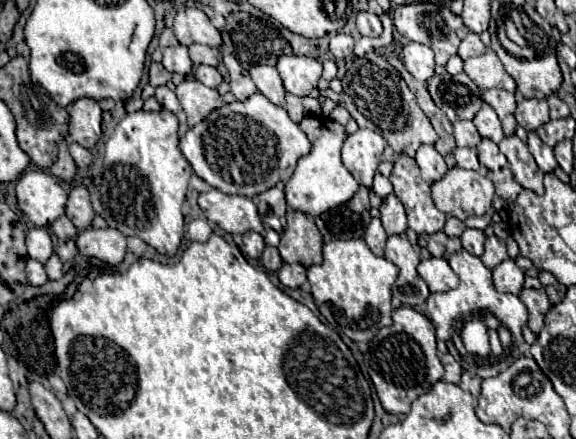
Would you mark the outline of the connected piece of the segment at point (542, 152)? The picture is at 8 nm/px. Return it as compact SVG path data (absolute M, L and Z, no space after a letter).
M530 133L530 135L528 135L528 147L530 147L530 153L534 155L538 167L540 167L544 173L550 173L550 171L554 171L554 169L558 167L556 157L554 157L554 153L552 153L552 147L544 145L536 133Z

